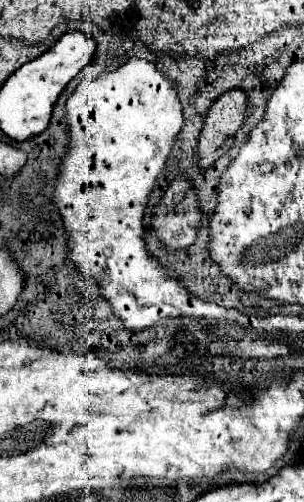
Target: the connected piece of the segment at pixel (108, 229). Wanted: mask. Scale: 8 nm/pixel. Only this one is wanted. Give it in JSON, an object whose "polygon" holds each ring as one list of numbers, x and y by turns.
{"polygon":[[129,58,113,72,83,80,67,100,65,116,69,128,69,146,59,164,53,200,69,234,67,258,85,280,95,280,99,284,99,294,111,304,111,310,123,322,123,328,137,334,155,328,161,320,171,318,211,320,211,324,233,322,241,328,247,328,247,322,243,324,247,318,237,310,221,308,217,304,189,296,187,290,175,278,167,276,167,270,145,250,145,204,155,188,159,174,165,168,165,160,175,144,175,136,183,126,183,108,177,102,175,84,165,78,151,62,143,58]]}

